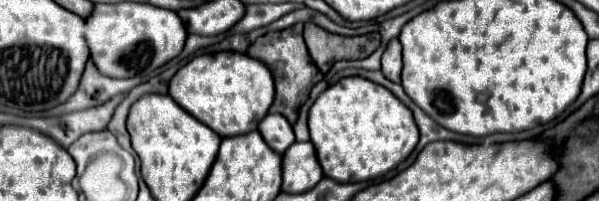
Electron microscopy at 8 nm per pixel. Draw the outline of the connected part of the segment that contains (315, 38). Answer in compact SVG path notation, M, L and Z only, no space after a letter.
M313 21L305 23L303 37L305 37L311 59L323 73L331 69L333 61L369 57L381 43L379 33L371 33L371 37L369 35L343 37L343 35L335 35L335 33L321 29Z

